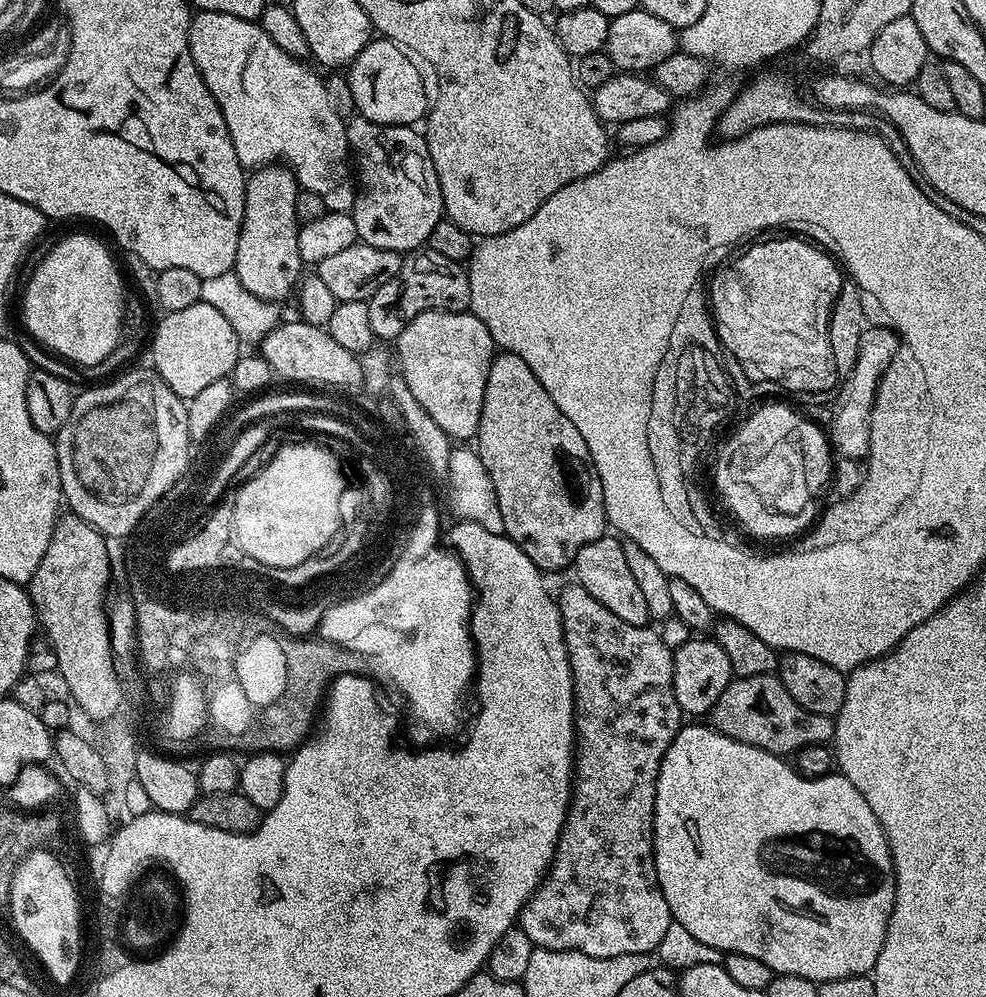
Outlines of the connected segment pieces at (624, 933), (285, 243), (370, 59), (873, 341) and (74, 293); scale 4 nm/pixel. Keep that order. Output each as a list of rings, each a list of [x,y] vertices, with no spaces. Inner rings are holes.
[[[569,582],[558,592],[560,617],[566,650],[570,658],[572,685],[576,699],[576,755],[574,757],[574,779],[572,781],[572,802],[568,805],[568,816],[564,820],[564,829],[560,832],[560,841],[556,844],[556,857],[552,866],[536,888],[535,894],[524,903],[518,917],[518,926],[530,938],[533,946],[550,951],[580,951],[590,958],[615,958],[620,954],[652,954],[663,945],[666,930],[673,921],[670,906],[666,906],[666,894],[662,894],[662,886],[658,886],[658,870],[654,866],[654,842],[652,841],[652,823],[654,822],[654,802],[656,801],[656,783],[662,766],[662,758],[674,742],[676,733],[682,727],[682,713],[674,698],[672,685],[672,653],[673,649],[662,642],[659,631],[652,626],[630,626],[630,622],[622,622],[615,614],[610,614],[598,598],[590,598],[581,584]]]
[[[279,163],[255,169],[247,177],[234,273],[242,286],[258,299],[273,302],[281,302],[287,296],[289,299],[302,279],[302,261],[298,254],[300,224],[294,210],[300,191],[292,169]]]
[[[369,40],[358,58],[346,68],[348,92],[356,103],[355,111],[376,124],[419,125],[428,115],[430,92],[415,63],[417,61],[393,40]]]
[[[869,326],[864,329],[862,342],[858,342],[858,362],[854,362],[854,370],[850,370],[850,374],[839,381],[834,392],[836,401],[832,404],[830,444],[835,455],[845,460],[860,462],[867,457],[874,398],[880,389],[880,380],[884,376],[884,372],[897,359],[898,337],[891,327],[883,327]]]
[[[68,236],[65,240],[58,241],[57,244],[41,258],[40,265],[33,270],[32,277],[28,280],[28,289],[24,292],[24,324],[28,327],[25,328],[27,335],[31,336],[34,340],[40,341],[45,348],[55,352],[57,356],[63,358],[65,361],[73,360],[74,363],[82,364],[82,366],[98,364],[118,346],[121,340],[125,295],[126,288],[124,288],[124,280],[120,277],[120,272],[116,269],[116,260],[108,253],[107,246],[99,244],[92,236]]]

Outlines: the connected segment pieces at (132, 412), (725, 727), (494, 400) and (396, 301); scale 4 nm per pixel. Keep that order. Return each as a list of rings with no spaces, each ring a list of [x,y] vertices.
[[[145,366],[145,368],[136,368],[133,372],[126,373],[125,376],[122,375],[123,374],[117,375],[107,382],[97,383],[95,385],[97,388],[88,388],[81,396],[79,393],[72,401],[70,418],[66,418],[66,422],[54,436],[56,457],[58,458],[58,470],[60,471],[60,490],[67,507],[68,504],[72,507],[69,508],[71,515],[82,518],[86,522],[90,522],[90,526],[97,528],[106,538],[124,535],[127,537],[129,533],[135,529],[140,519],[150,510],[154,502],[158,502],[158,500],[178,482],[180,477],[189,471],[188,447],[193,447],[194,444],[191,434],[188,433],[187,403],[181,400],[178,394],[174,394],[174,390],[170,390],[170,386],[166,386],[166,382],[157,372],[151,367]]]
[[[776,674],[733,678],[726,690],[722,690],[722,698],[712,707],[710,724],[738,742],[746,742],[781,758],[807,744],[828,744],[836,734],[833,717],[802,710]]]
[[[501,351],[499,354],[493,355],[492,365],[486,374],[486,390],[482,398],[482,418],[474,437],[474,450],[480,455],[482,466],[486,466],[486,470],[490,474],[490,482],[494,482],[494,490],[498,494],[498,510],[502,510],[504,535],[510,537],[524,551],[526,558],[530,558],[530,562],[534,562],[534,566],[540,569],[541,573],[560,572],[567,564],[569,567],[575,561],[578,550],[582,550],[582,546],[605,535],[604,491],[602,482],[598,478],[598,470],[590,458],[590,446],[586,446],[582,434],[578,434],[578,426],[574,426],[574,422],[570,422],[570,418],[566,418],[566,414],[562,414],[562,410],[558,410],[558,406],[554,406],[554,398],[550,398],[550,394],[546,394],[546,390],[542,390],[542,382],[538,382],[538,378],[534,378],[534,370],[530,370],[530,366],[526,366],[526,362],[522,362],[522,358],[518,358],[518,354]]]
[[[427,250],[409,251],[404,256],[404,264],[386,286],[368,299],[370,310],[370,330],[374,330],[376,340],[395,341],[406,330],[406,326],[423,312],[467,312],[471,309],[470,282],[467,267],[459,260],[451,260],[442,254]]]

